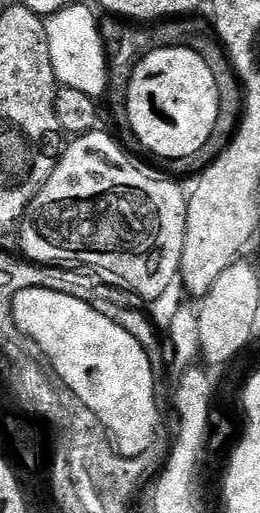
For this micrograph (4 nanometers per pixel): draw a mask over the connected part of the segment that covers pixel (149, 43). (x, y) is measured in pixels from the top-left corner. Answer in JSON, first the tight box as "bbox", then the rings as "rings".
{"bbox":[101,20,191,143],"rings":[[[106,20],[101,23],[102,44],[106,48],[108,59],[108,85],[104,102],[110,105],[110,118],[114,121],[117,137],[123,143],[135,141],[134,130],[130,126],[130,117],[126,115],[126,89],[130,83],[132,72],[138,63],[153,50],[163,50],[169,46],[187,46],[190,38],[186,38],[191,25],[186,20],[162,20],[157,24],[131,24],[126,20]]]}

